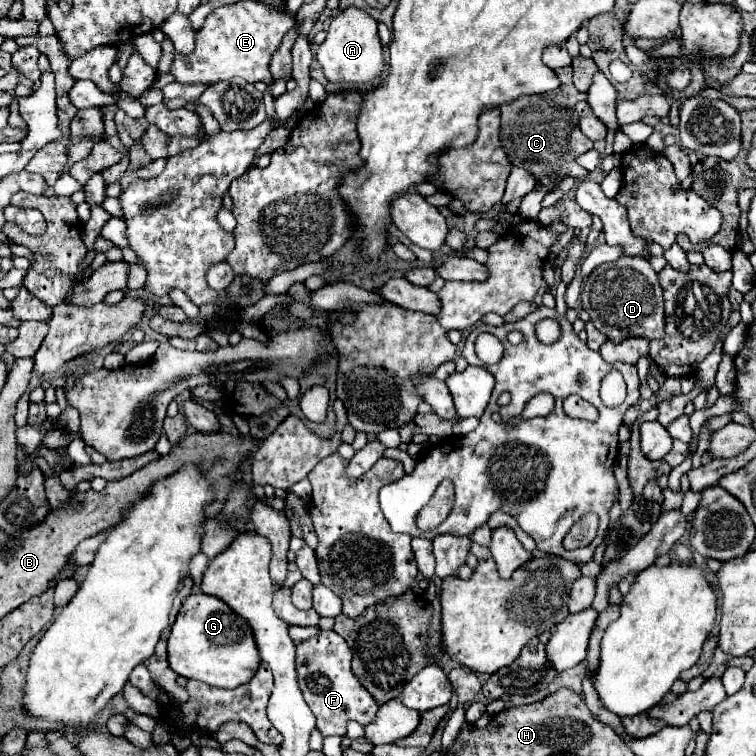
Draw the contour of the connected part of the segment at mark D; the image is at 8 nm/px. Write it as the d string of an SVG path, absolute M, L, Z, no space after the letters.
M623 256L611 264L601 264L595 268L595 272L583 280L581 302L583 310L589 312L595 328L613 342L621 342L629 336L643 336L649 340L663 338L663 292L657 280L657 272L641 256Z

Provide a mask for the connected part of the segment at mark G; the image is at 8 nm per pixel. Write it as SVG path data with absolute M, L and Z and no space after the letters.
M209 594L187 596L171 628L167 652L173 672L189 680L201 680L219 688L237 688L247 684L261 664L251 626L239 618L223 600Z

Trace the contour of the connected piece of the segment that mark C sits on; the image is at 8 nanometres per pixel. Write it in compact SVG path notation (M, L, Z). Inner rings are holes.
M571 66L557 68L555 74L561 80L561 86L555 92L519 96L517 100L501 106L501 144L507 158L515 166L527 168L535 180L545 184L549 190L553 190L557 182L567 176L585 178L589 172L583 170L575 158L593 148L593 142L579 132L579 116L575 116L575 104L585 100L587 94L575 90L571 82Z

